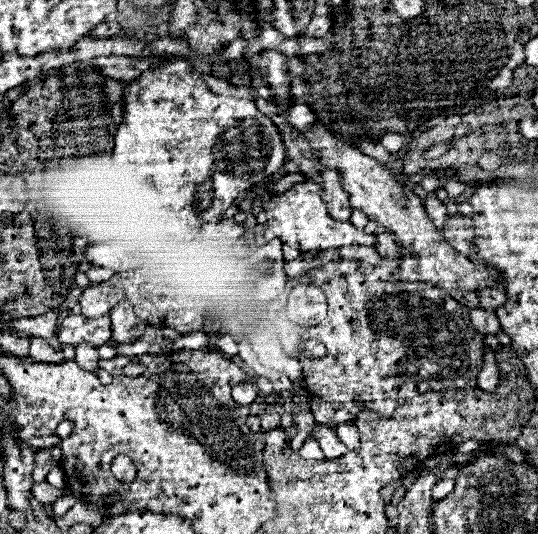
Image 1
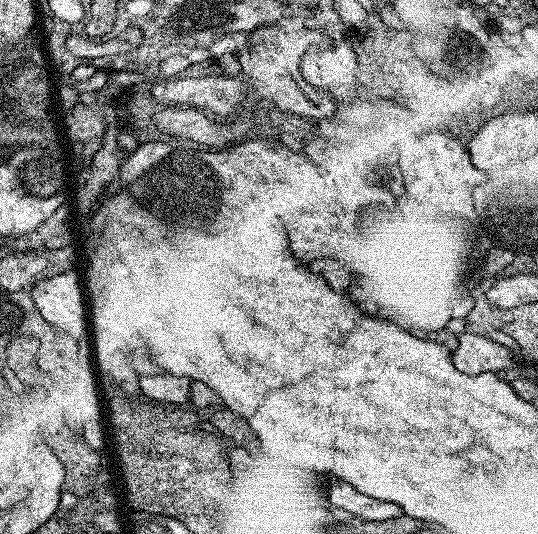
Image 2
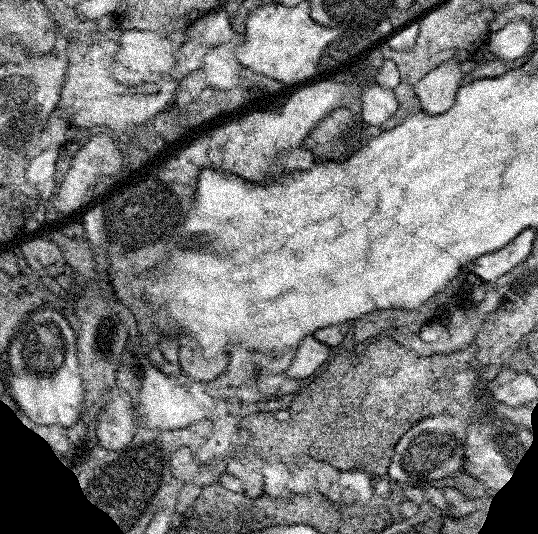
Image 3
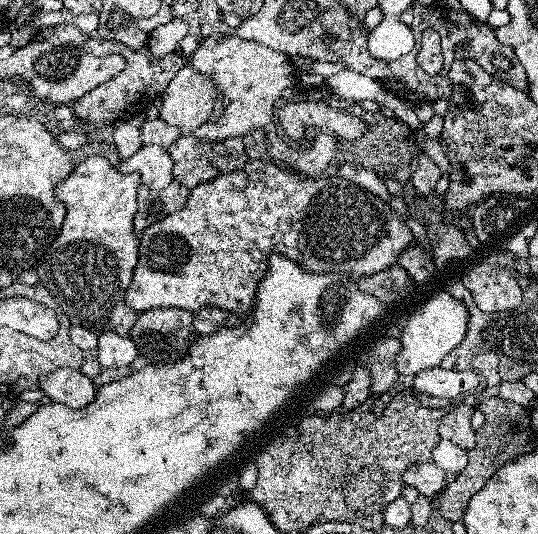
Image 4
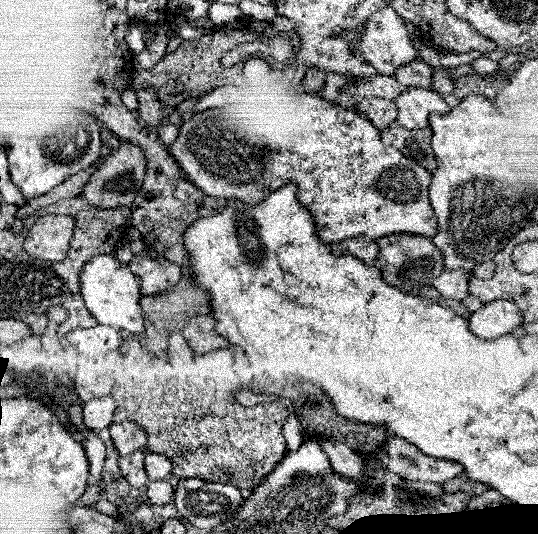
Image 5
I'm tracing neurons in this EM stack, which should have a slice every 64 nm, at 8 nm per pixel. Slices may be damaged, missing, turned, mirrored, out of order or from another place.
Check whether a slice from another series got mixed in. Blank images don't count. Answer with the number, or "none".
1

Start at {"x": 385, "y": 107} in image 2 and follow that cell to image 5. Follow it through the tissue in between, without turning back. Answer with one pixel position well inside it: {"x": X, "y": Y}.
{"x": 442, "y": 81}

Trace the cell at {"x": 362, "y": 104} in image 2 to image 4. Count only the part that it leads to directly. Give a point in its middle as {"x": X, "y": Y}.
{"x": 154, "y": 133}

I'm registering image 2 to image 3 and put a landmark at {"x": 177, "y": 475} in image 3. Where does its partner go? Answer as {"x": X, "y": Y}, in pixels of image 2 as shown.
{"x": 11, "y": 349}

